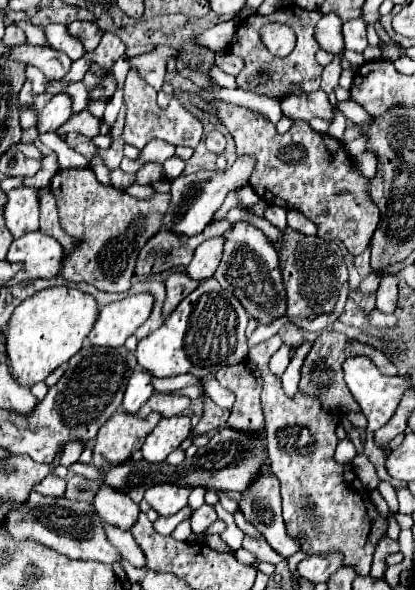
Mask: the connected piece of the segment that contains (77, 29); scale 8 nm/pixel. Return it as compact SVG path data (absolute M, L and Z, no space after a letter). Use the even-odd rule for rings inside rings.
M73 21L69 25L69 33L83 43L85 51L93 51L103 37L103 31L99 31L91 21Z

